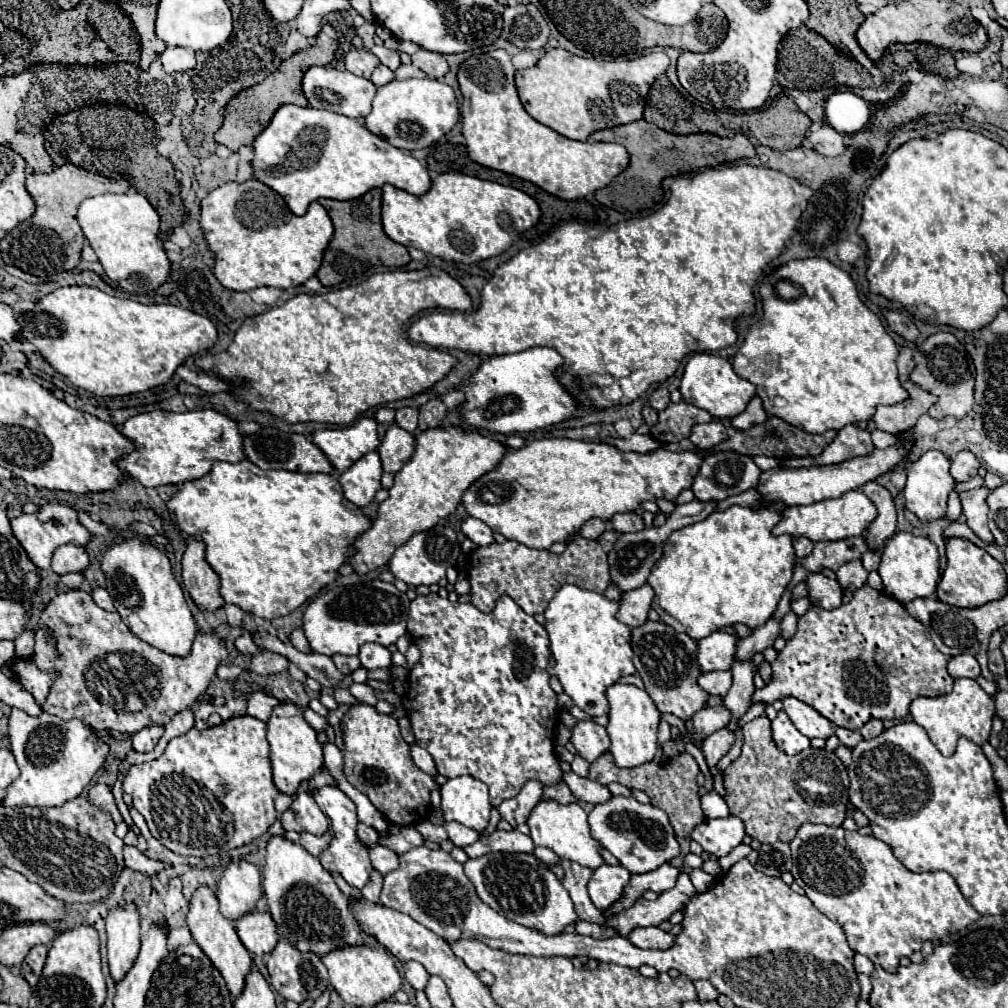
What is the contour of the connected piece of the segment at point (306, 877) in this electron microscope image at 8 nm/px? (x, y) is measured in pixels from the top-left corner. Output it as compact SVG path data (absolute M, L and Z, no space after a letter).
M280 835L272 837L266 847L266 867L262 875L264 895L278 929L278 937L290 941L290 945L294 945L298 951L318 953L318 957L324 957L326 953L346 945L378 945L378 941L364 933L354 919L350 903L334 883L332 875L316 857L302 849L302 845L296 845Z

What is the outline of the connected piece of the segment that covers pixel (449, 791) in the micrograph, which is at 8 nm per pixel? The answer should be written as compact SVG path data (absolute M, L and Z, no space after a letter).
M470 775L452 777L440 787L440 795L446 821L458 821L478 833L486 829L492 805L482 781Z

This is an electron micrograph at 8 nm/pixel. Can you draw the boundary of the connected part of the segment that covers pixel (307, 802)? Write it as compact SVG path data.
M298 793L292 805L280 815L280 821L286 831L308 831L312 835L324 835L330 825L310 793Z

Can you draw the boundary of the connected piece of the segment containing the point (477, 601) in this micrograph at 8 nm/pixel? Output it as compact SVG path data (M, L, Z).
M572 535L564 553L554 555L552 551L536 551L518 541L492 543L486 547L476 547L470 555L470 601L482 613L490 613L498 597L512 597L528 615L544 613L546 605L554 597L554 593L566 585L578 585L586 591L604 593L610 585L608 561L598 541L588 541L578 535Z

